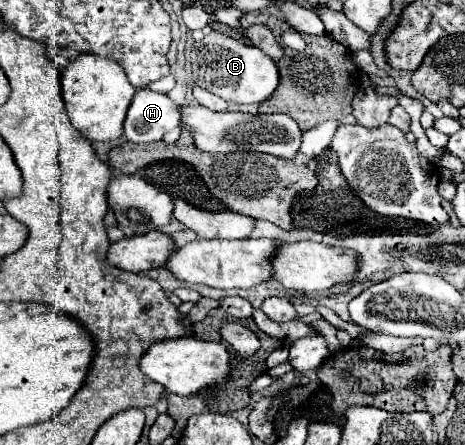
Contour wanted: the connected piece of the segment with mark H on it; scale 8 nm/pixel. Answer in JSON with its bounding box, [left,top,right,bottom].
[124,89,180,143]

